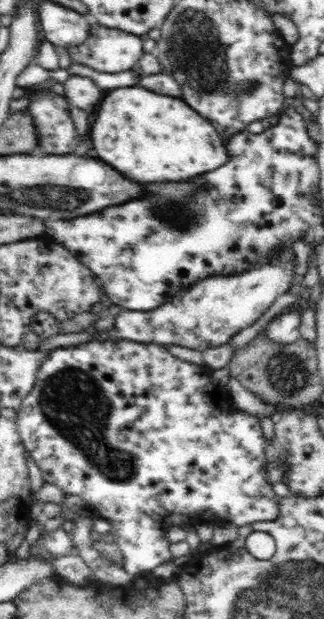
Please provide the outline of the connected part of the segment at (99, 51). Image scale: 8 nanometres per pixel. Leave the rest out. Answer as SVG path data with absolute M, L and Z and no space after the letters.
M91 19L89 36L79 46L66 47L72 64L84 64L107 74L129 70L145 54L143 38L109 28Z

